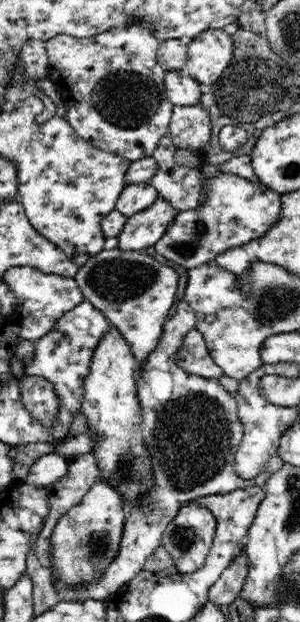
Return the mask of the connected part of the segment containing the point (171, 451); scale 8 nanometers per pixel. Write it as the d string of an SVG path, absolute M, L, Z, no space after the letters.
M184 299L178 303L176 313L164 322L159 346L152 350L147 363L141 366L143 373L137 382L137 397L143 408L139 431L153 464L154 479L147 495L140 492L128 509L119 555L108 565L108 571L100 581L80 591L65 589L54 579L53 586L61 601L106 600L128 583L128 579L143 573L146 559L161 545L166 526L174 521L184 504L196 498L224 495L250 486L264 487L265 481L284 465L282 456L275 452L269 457L265 470L256 478L243 479L236 474L235 453L243 441L243 423L239 420L237 402L224 390L218 378L191 375L177 363L180 347L184 347L184 337L195 327L195 311Z

